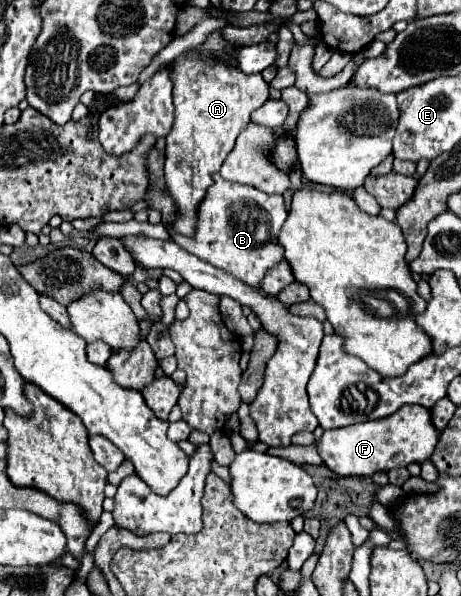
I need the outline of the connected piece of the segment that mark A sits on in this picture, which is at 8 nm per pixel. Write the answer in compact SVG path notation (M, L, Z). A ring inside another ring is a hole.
M216 30L212 32L206 42L198 48L194 48L192 52L186 52L182 56L178 56L174 60L174 70L172 70L172 80L174 80L174 126L172 132L166 136L166 162L164 162L164 184L166 190L170 194L170 198L176 204L176 220L168 224L168 228L176 234L184 234L184 236L194 236L196 230L196 222L198 222L198 206L202 202L202 198L206 196L206 190L212 184L212 174L216 174L222 166L222 162L226 160L226 156L230 154L230 150L234 148L234 142L238 138L238 134L248 126L250 122L250 114L260 108L266 100L268 100L268 82L262 78L262 74L244 74L234 66L228 66L226 62L222 62L218 56L224 50L230 50L232 46L228 46L222 40L222 34ZM196 52L206 54L210 60L202 62L198 60Z

